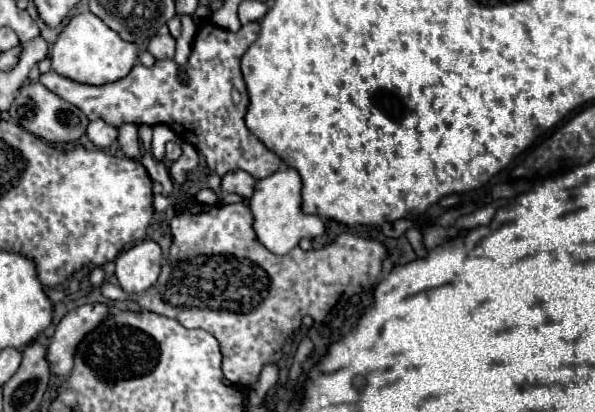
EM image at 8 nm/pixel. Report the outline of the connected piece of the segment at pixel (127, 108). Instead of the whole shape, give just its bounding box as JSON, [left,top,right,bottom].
[39,22,285,179]

